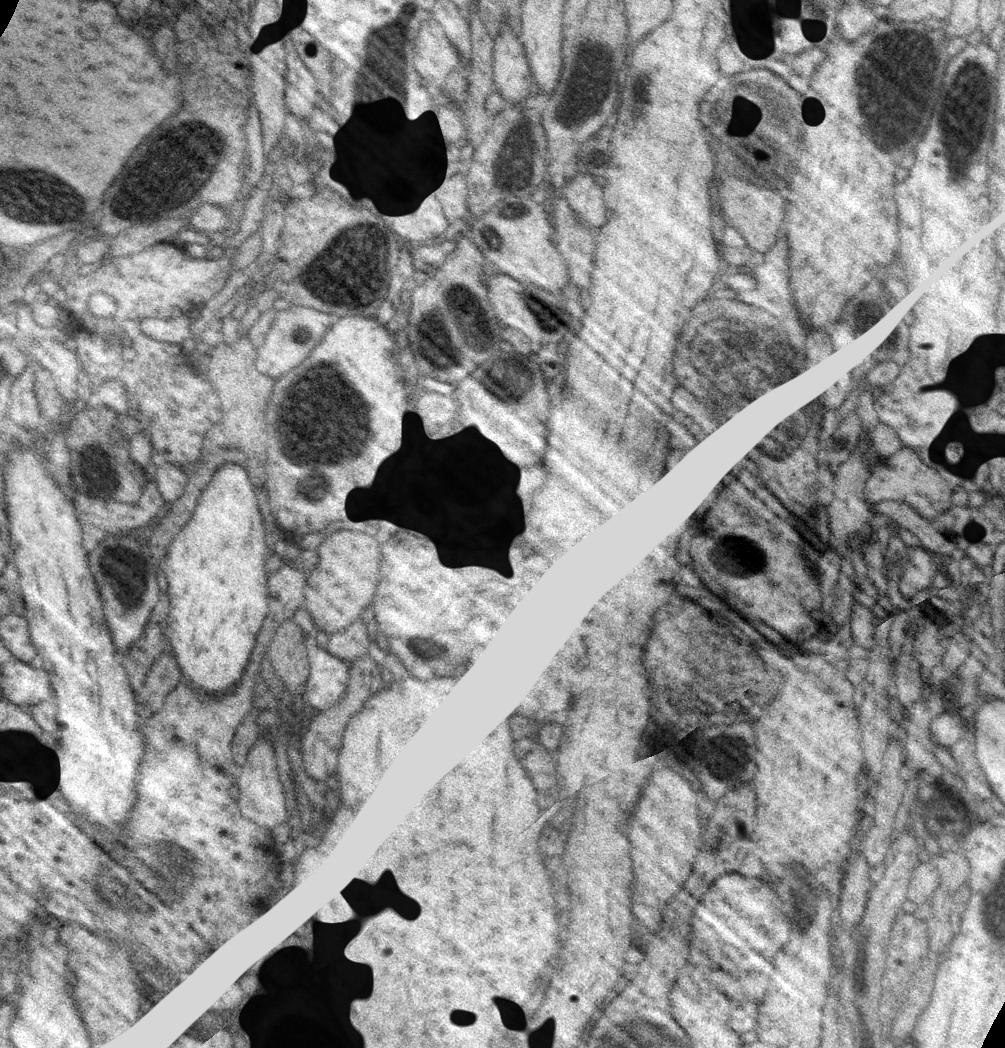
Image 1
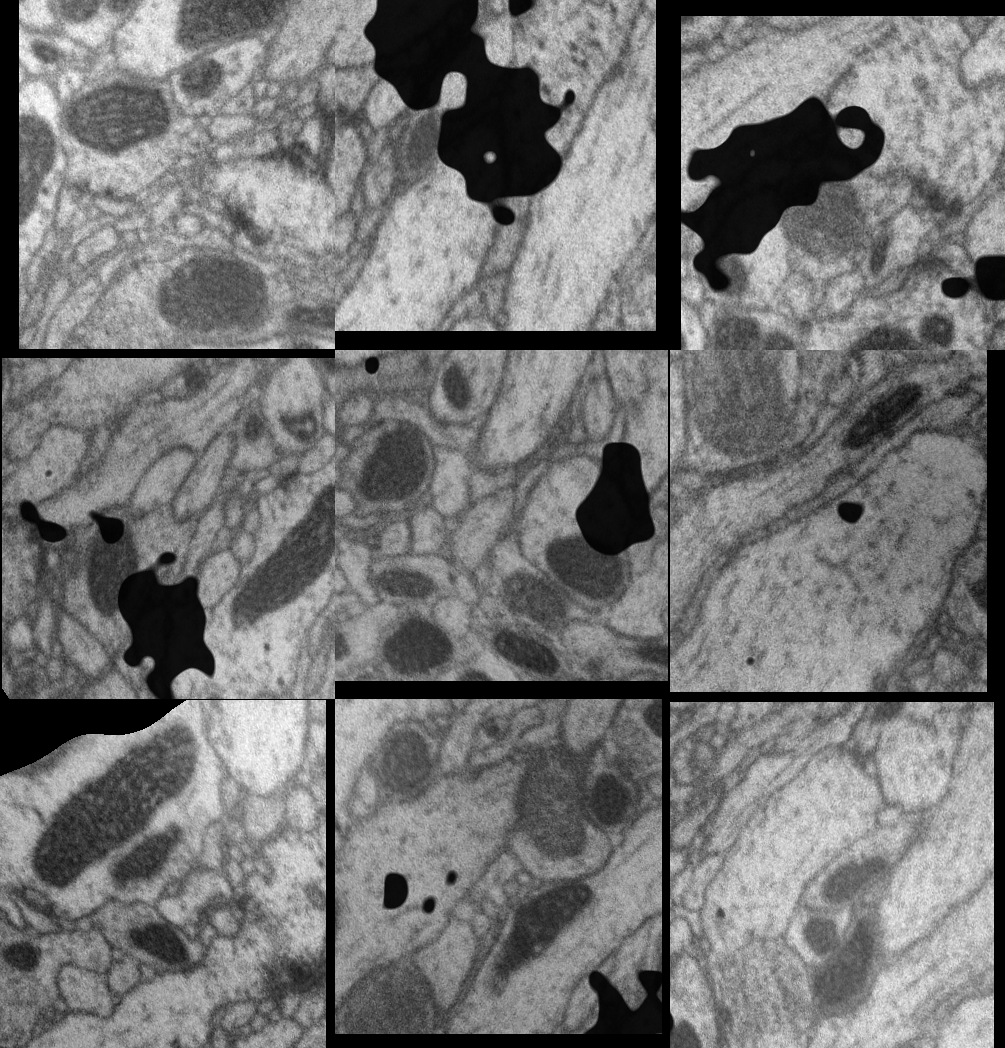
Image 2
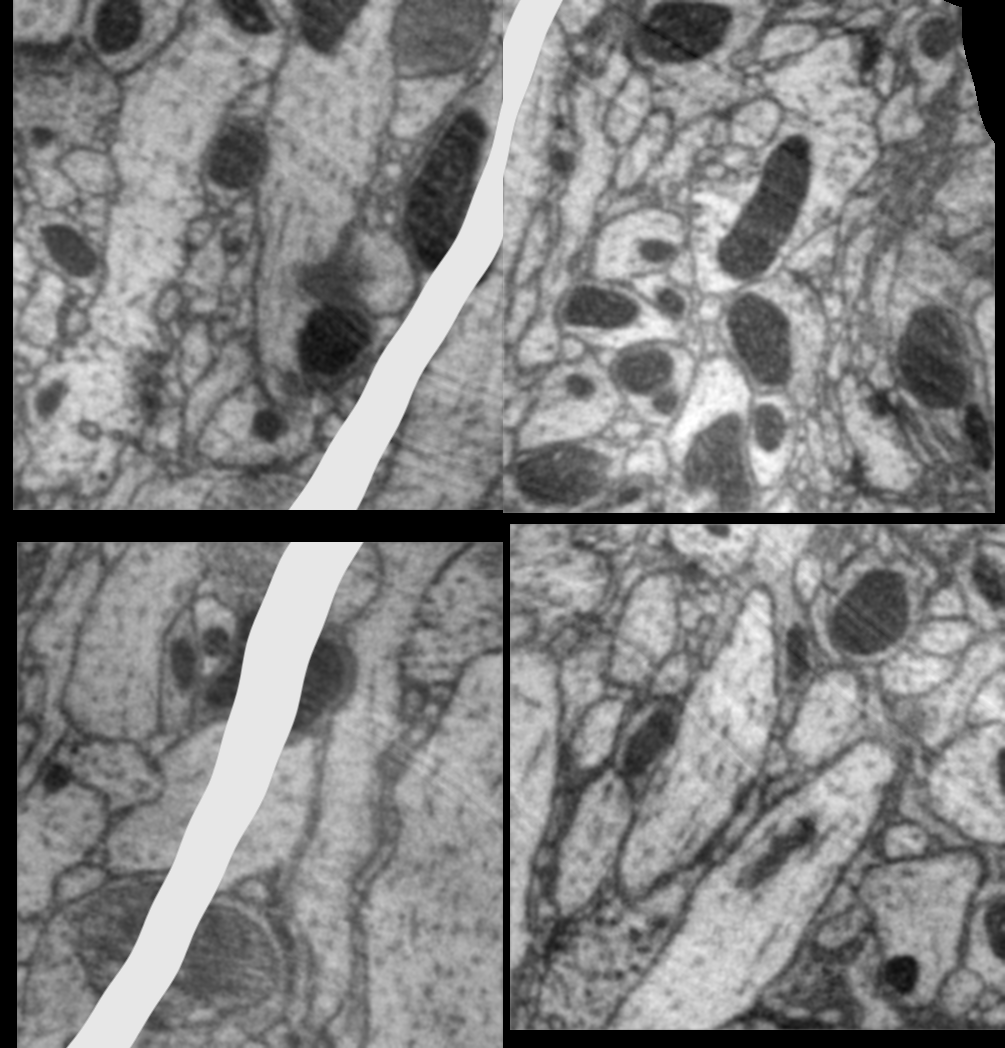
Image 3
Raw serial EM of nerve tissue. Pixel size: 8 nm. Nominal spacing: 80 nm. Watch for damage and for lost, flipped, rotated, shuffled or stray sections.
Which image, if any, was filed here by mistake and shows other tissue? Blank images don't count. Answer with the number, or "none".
none

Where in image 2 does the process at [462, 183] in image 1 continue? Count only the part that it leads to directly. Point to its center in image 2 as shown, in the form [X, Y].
[310, 460]

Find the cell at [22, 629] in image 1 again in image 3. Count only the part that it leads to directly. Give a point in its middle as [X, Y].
[905, 840]

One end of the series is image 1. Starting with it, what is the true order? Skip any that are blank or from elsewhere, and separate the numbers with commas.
1, 2, 3

